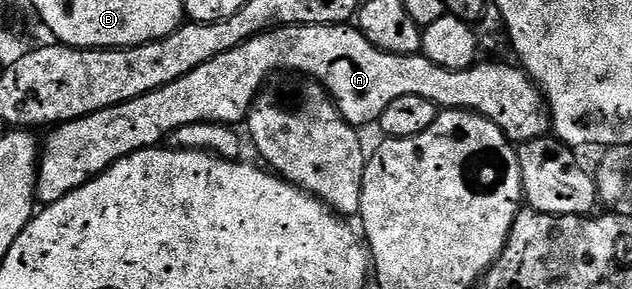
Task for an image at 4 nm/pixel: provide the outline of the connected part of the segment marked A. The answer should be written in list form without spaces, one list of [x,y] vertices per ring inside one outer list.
[[[289,24],[276,26],[266,32],[259,33],[252,40],[246,40],[241,46],[229,50],[225,54],[217,54],[217,58],[209,58],[205,66],[197,66],[197,70],[189,70],[185,78],[177,78],[177,82],[169,82],[169,86],[161,86],[161,90],[153,90],[149,94],[141,94],[141,98],[133,98],[129,102],[121,102],[112,108],[97,110],[79,120],[71,120],[68,124],[52,127],[46,133],[47,141],[41,144],[39,158],[39,177],[35,194],[40,205],[46,206],[65,198],[73,190],[85,186],[95,176],[100,176],[113,162],[125,158],[142,148],[153,148],[162,145],[173,130],[181,126],[193,126],[197,122],[213,122],[214,124],[229,124],[239,126],[251,114],[255,98],[263,91],[265,85],[276,74],[302,74],[323,85],[323,89],[331,95],[331,100],[337,110],[356,130],[363,130],[366,124],[374,125],[385,114],[385,106],[397,98],[420,96],[429,98],[440,110],[460,108],[463,112],[475,112],[484,116],[489,122],[497,125],[512,142],[536,140],[552,131],[551,114],[547,107],[539,85],[514,63],[491,62],[482,64],[476,62],[465,70],[445,70],[445,66],[437,66],[437,62],[429,62],[421,54],[402,56],[381,50],[365,38],[358,27],[351,24],[326,24],[325,26],[305,26],[304,24]]]

